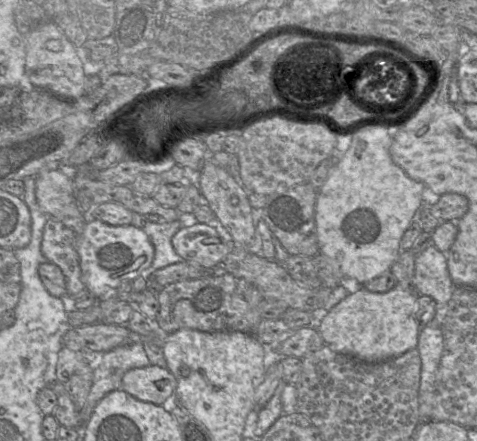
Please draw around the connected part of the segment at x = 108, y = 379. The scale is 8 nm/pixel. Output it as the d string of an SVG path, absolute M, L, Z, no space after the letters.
M142 339L133 340L133 342L105 352L93 373L92 386L83 415L86 425L97 402L111 391L121 388L125 372L147 365L149 365L149 360Z

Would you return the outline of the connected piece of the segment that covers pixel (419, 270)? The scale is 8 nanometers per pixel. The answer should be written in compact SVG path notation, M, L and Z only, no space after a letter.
M434 245L415 256L415 269L412 285L419 295L431 297L436 302L436 314L429 327L441 327L446 317L448 304L452 297L454 286L448 271L447 253L439 251Z

